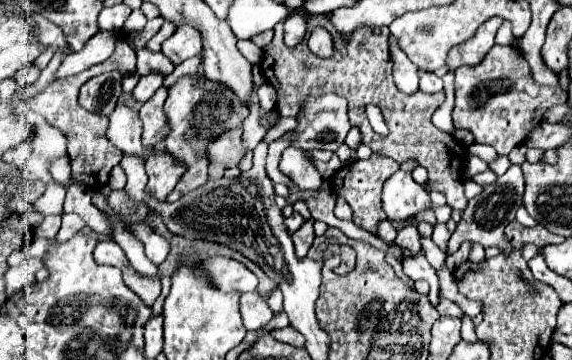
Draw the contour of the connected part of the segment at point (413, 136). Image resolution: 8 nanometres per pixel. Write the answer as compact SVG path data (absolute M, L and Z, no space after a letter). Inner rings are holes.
M283 22L275 28L275 38L271 44L263 48L263 60L261 60L261 72L269 84L277 88L277 110L281 116L297 116L303 108L303 100L309 96L325 96L329 92L347 98L349 102L349 120L351 126L357 126L361 130L361 140L371 146L373 152L385 152L385 156L393 158L395 162L405 162L409 158L419 160L427 172L429 178L425 182L425 190L439 190L447 196L447 204L455 210L467 208L467 198L463 192L463 174L467 164L467 148L455 140L453 134L447 134L431 122L433 112L443 104L445 92L437 94L403 94L391 76L391 58L387 50L385 36L381 32L375 32L373 28L357 28L349 36L349 40L335 38L335 54L331 58L319 58L307 48L307 38L297 44L297 48L289 48L283 42L281 28ZM377 104L383 112L383 118L389 126L389 136L381 138L375 134L367 122L365 106Z

